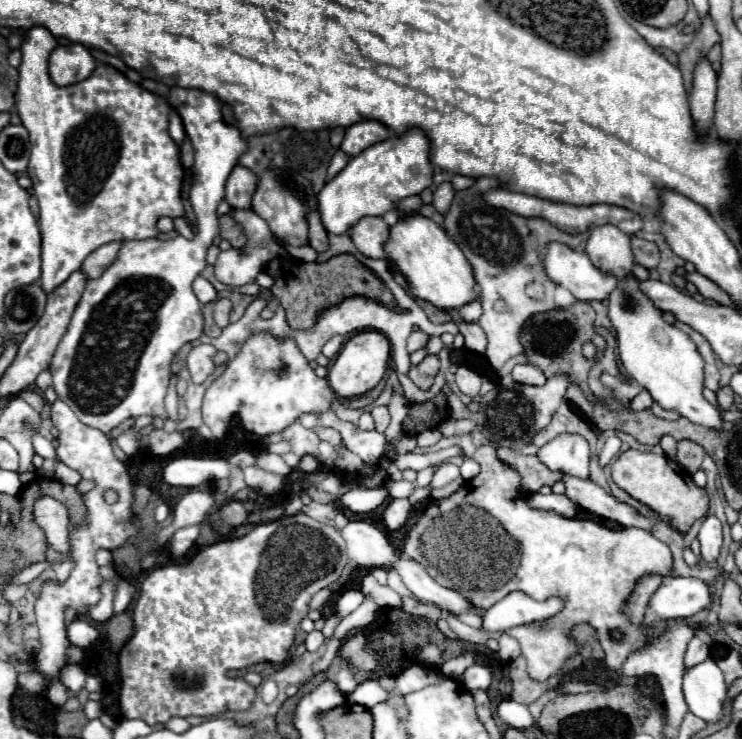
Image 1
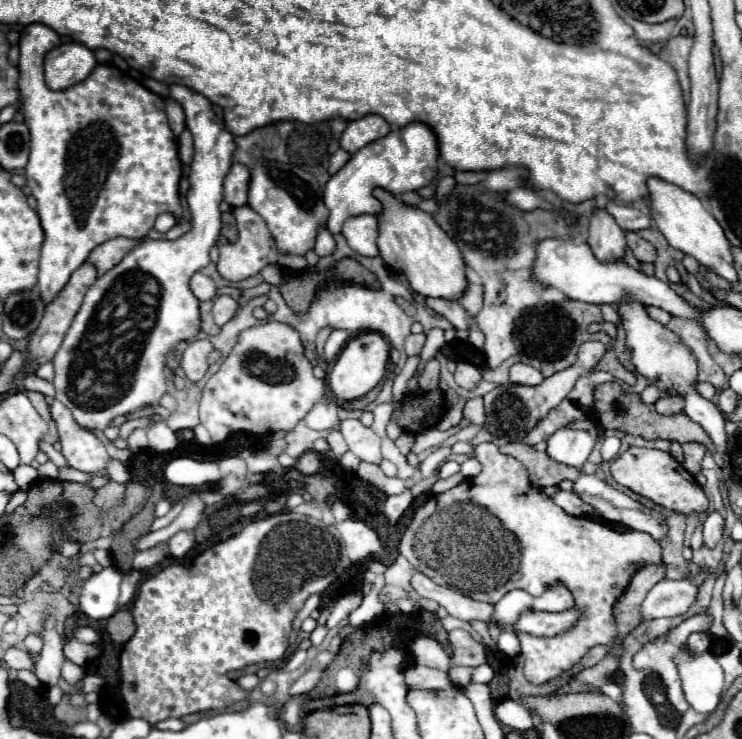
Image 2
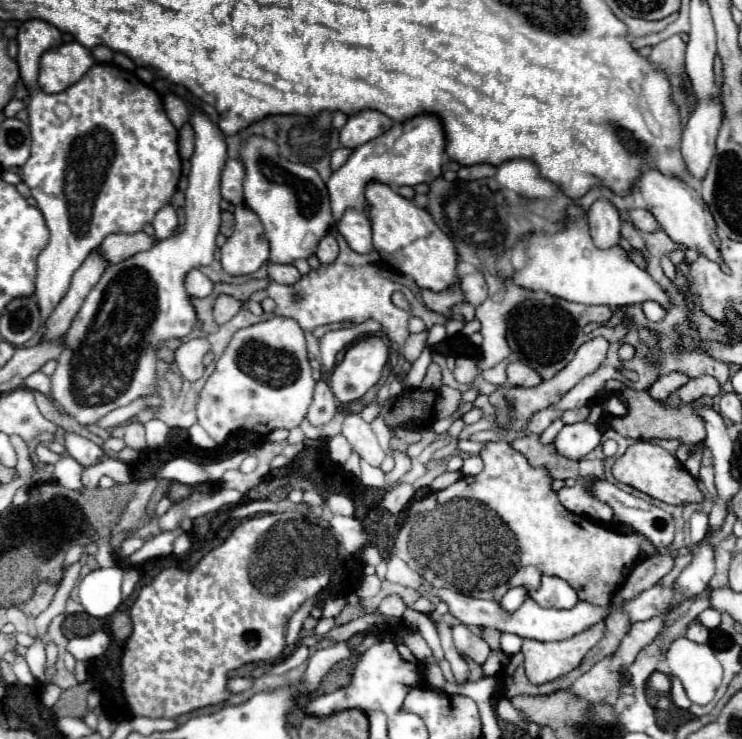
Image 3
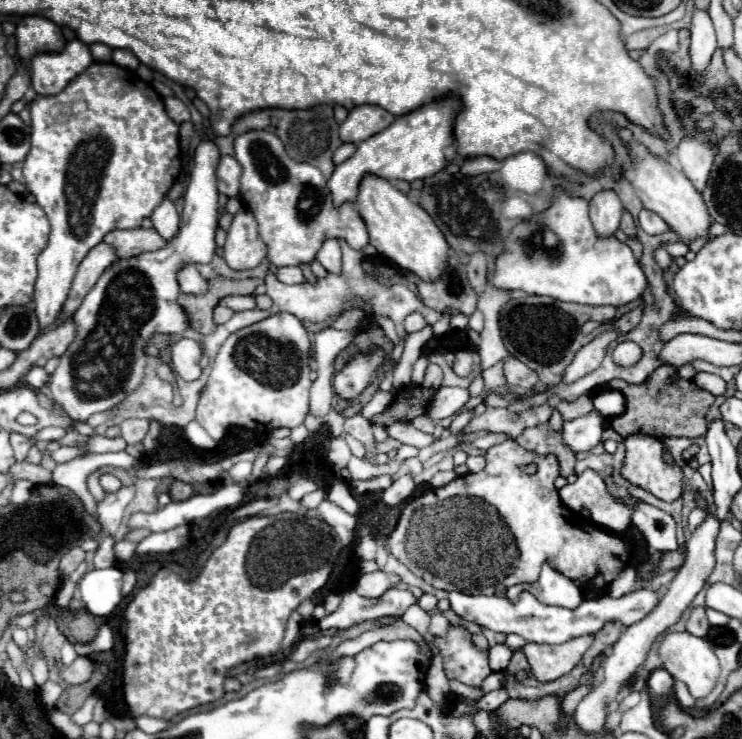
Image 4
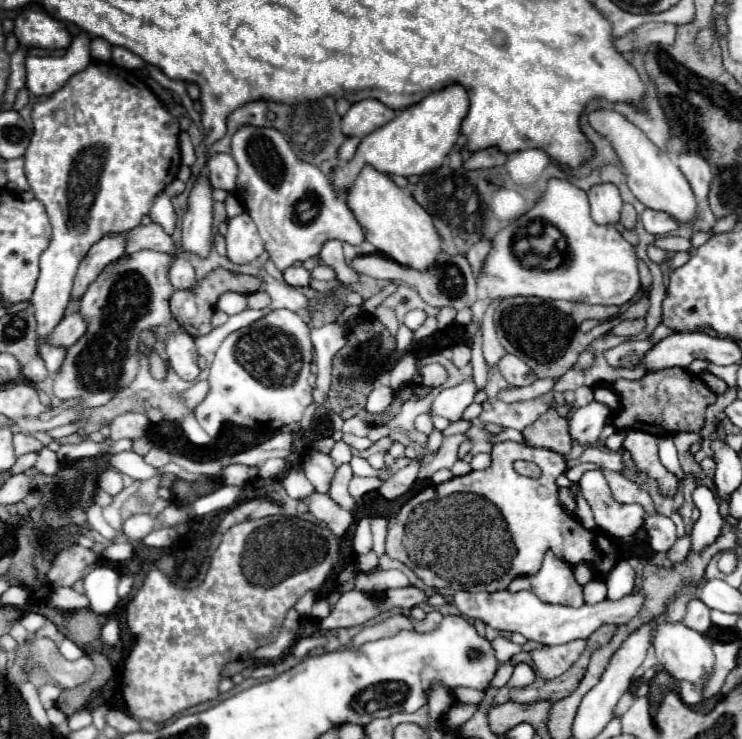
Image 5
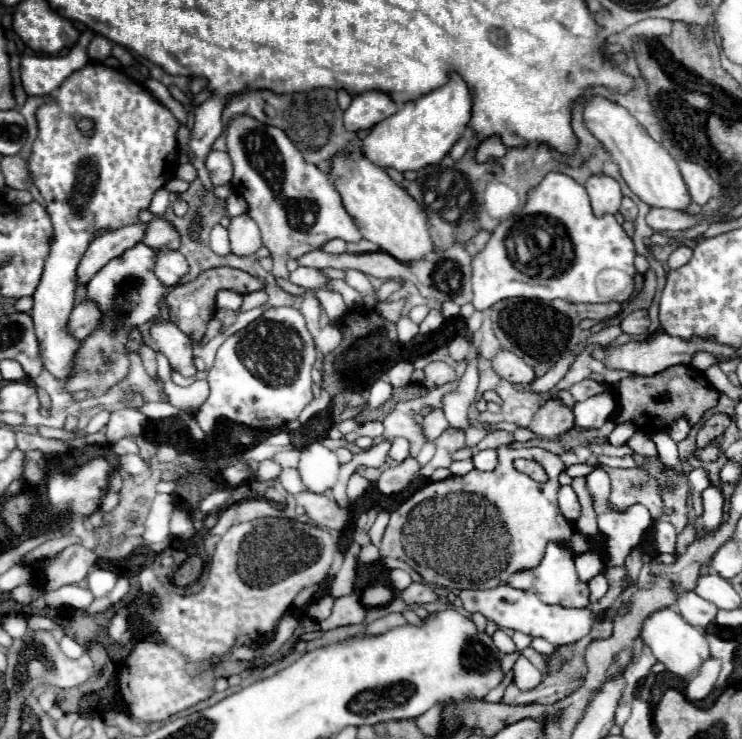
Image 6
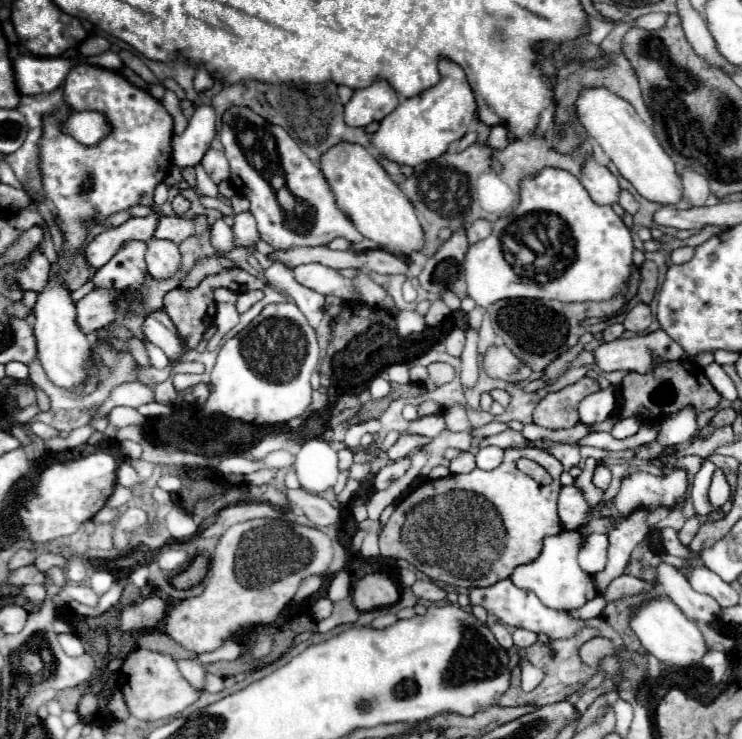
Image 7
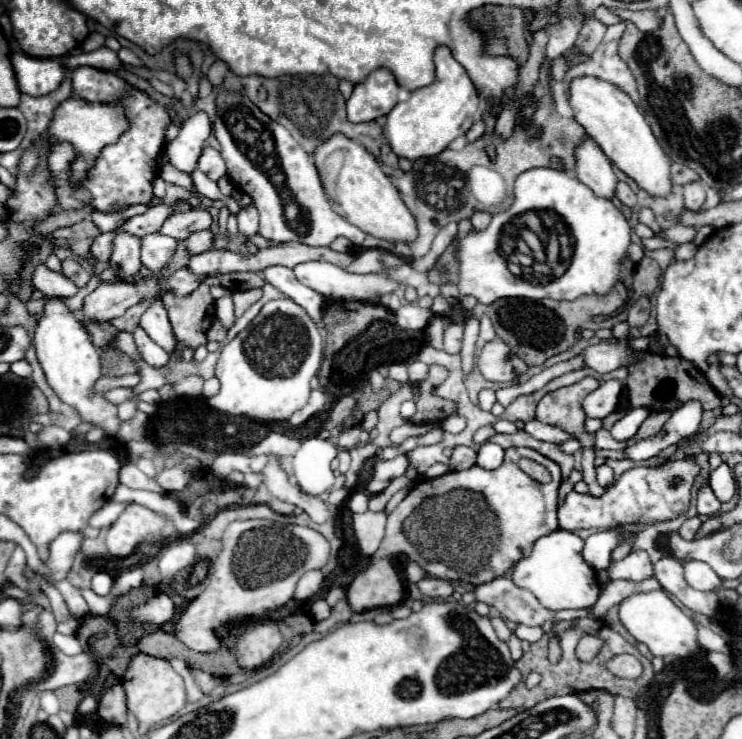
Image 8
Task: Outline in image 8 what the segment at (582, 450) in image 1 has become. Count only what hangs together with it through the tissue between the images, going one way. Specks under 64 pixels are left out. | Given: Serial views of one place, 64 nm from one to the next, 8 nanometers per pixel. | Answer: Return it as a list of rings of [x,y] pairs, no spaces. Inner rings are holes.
[[[606,380],[584,400],[584,412],[588,418],[606,418],[614,412],[620,392],[624,388],[622,380]]]

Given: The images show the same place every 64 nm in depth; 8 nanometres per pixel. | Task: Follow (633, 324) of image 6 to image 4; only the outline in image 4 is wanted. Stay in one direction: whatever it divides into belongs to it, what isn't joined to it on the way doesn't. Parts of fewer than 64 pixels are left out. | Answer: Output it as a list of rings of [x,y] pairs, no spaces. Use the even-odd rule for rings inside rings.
[[[610,330],[610,332],[604,332],[600,334],[598,338],[594,338],[590,344],[586,344],[578,354],[576,358],[572,360],[572,364],[566,368],[566,374],[562,378],[562,382],[574,382],[582,376],[586,376],[588,372],[596,370],[606,354],[606,348],[612,340],[620,338],[620,332],[618,330]]]

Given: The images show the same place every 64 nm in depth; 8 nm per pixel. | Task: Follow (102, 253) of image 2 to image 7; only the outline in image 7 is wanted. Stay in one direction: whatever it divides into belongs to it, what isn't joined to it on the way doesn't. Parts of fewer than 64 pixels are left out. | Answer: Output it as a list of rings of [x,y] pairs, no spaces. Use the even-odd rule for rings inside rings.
[[[164,216],[154,232],[154,236],[168,238],[176,244],[186,240],[188,236],[200,234],[208,230],[208,220],[206,216],[194,216],[194,218],[184,218],[184,216]]]

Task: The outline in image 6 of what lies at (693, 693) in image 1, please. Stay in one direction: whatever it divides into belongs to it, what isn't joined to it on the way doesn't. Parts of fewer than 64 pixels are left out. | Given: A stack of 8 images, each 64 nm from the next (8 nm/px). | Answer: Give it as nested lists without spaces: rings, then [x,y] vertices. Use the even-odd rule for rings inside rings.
[[[662,608],[662,610],[652,612],[642,622],[640,638],[652,650],[652,654],[658,658],[658,662],[662,662],[666,666],[666,670],[670,670],[682,678],[688,678],[690,674],[698,672],[700,664],[706,658],[710,658],[710,648],[708,648],[708,642],[706,642],[702,630],[688,624],[674,608]]]

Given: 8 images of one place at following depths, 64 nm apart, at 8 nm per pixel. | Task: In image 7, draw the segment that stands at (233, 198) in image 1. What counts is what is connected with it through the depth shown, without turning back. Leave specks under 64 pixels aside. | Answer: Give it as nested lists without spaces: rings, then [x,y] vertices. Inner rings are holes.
[[[208,148],[208,152],[204,154],[200,164],[216,184],[220,184],[222,180],[226,180],[230,176],[230,168],[228,168],[228,160],[224,158],[224,152]]]

